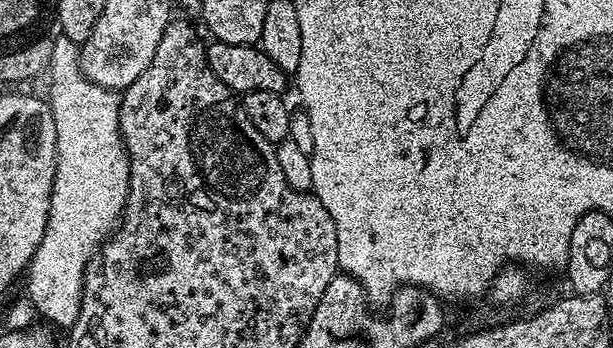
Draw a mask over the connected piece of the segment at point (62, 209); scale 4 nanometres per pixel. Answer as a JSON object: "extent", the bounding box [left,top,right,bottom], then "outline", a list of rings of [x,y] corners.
{"extent":[26,36,131,330],"outline":[[[59,36],[53,44],[53,54],[49,67],[51,74],[51,96],[49,103],[53,122],[57,130],[57,162],[55,163],[55,181],[49,206],[49,222],[45,226],[45,238],[37,246],[31,263],[27,265],[26,299],[31,301],[36,313],[43,316],[48,325],[56,329],[70,330],[77,322],[77,314],[83,297],[83,271],[89,258],[100,244],[115,231],[127,204],[127,191],[131,177],[131,161],[119,133],[120,97],[110,88],[97,86],[87,80],[79,71],[79,48],[72,40]]]}

